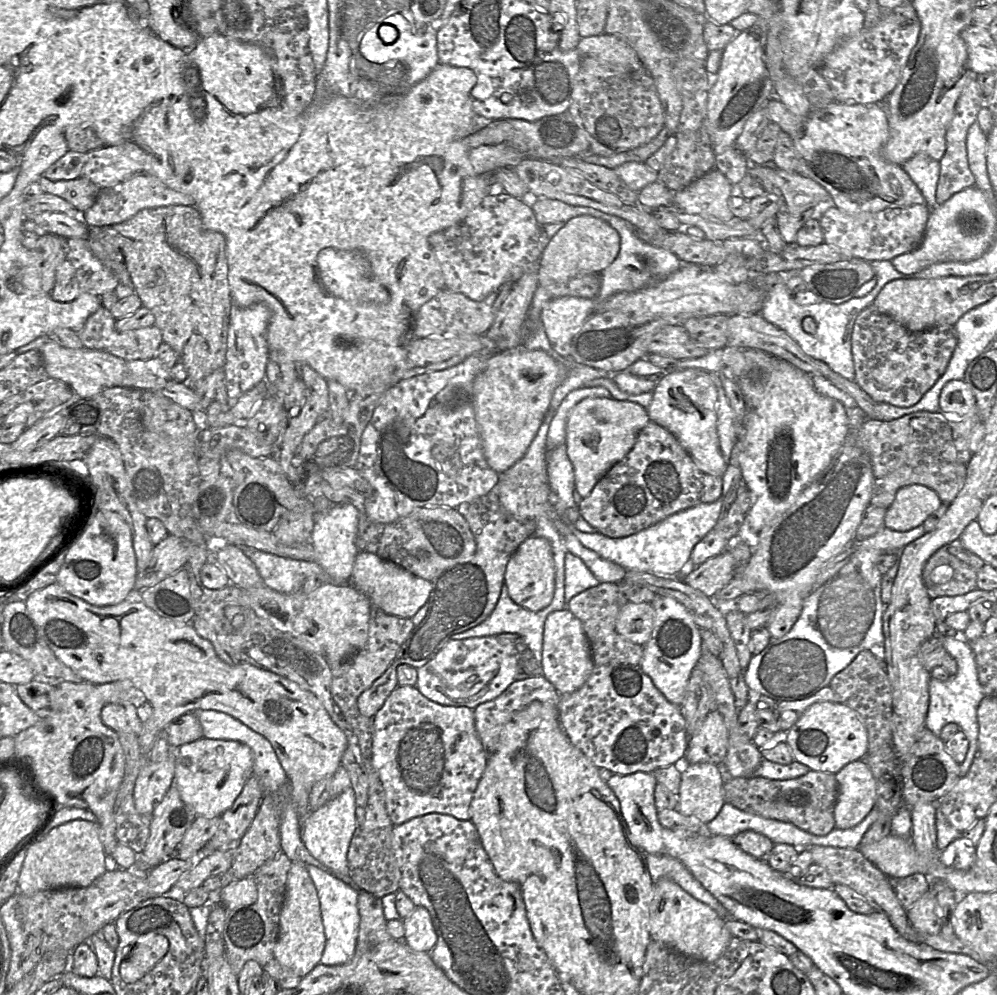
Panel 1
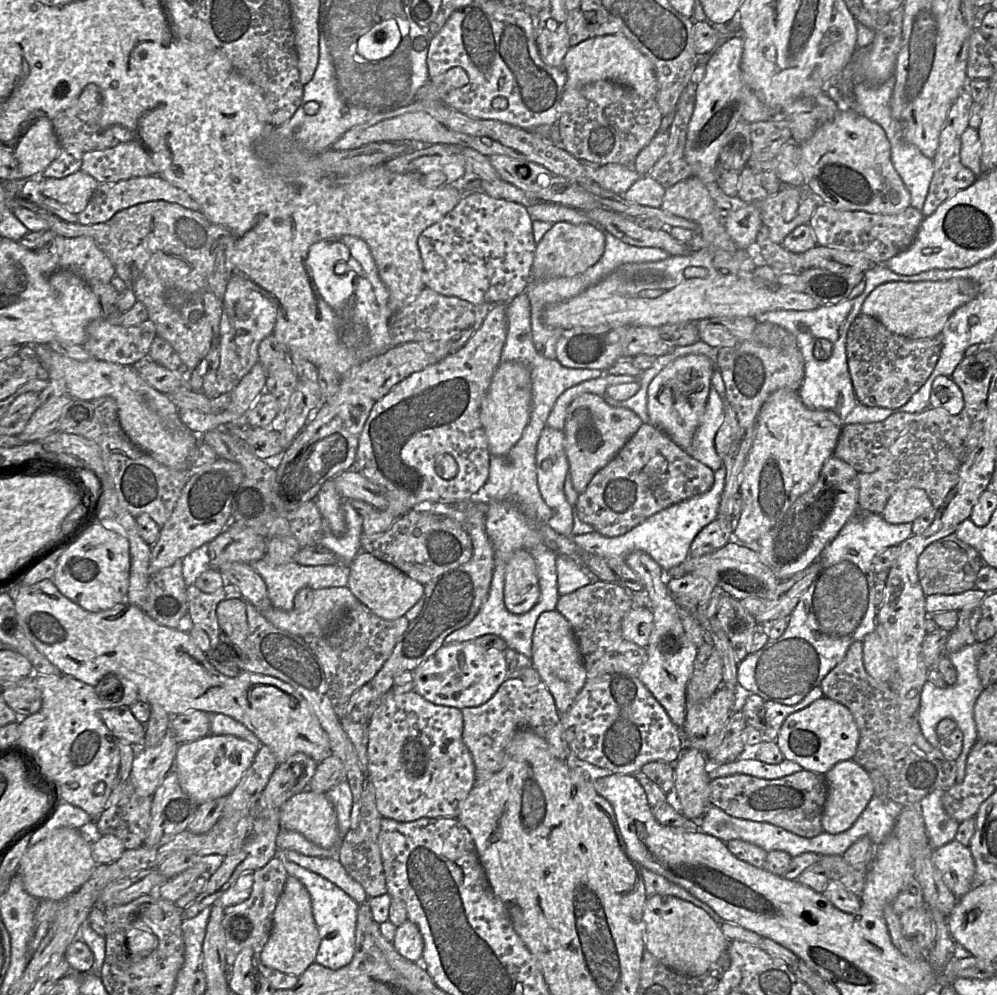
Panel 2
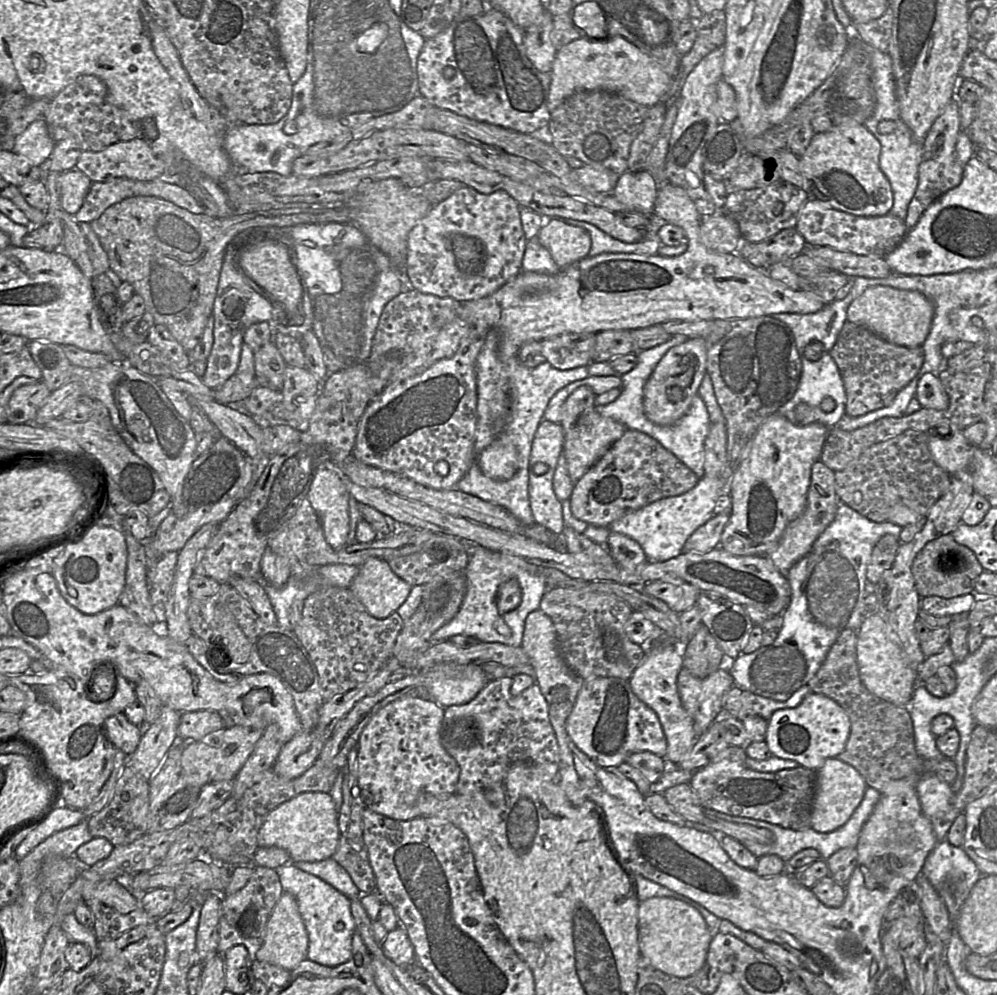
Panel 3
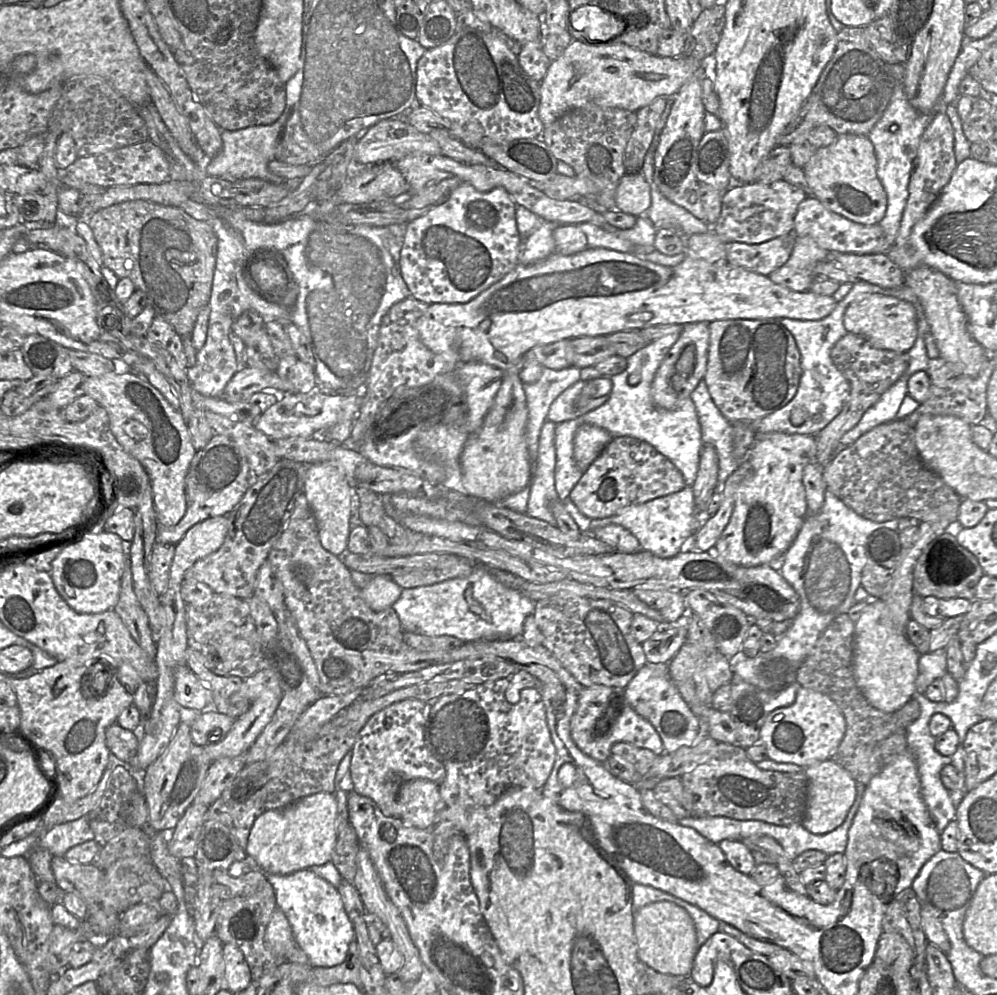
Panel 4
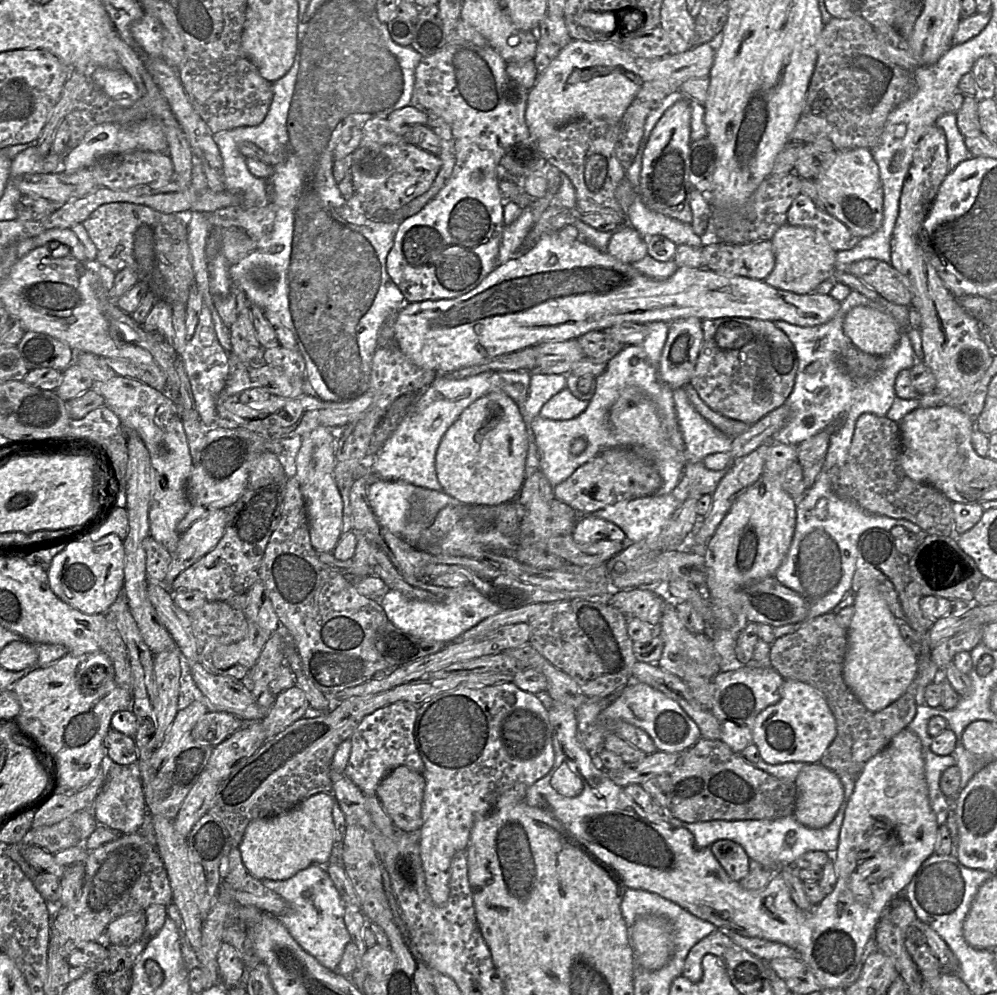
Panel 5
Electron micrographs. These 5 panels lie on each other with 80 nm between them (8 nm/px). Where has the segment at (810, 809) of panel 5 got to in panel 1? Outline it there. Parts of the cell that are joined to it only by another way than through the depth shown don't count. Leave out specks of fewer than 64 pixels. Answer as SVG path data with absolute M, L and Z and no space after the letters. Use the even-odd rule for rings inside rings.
M864 760L848 763L835 774L835 778L838 783L834 808L835 828L852 828L875 806L875 780Z

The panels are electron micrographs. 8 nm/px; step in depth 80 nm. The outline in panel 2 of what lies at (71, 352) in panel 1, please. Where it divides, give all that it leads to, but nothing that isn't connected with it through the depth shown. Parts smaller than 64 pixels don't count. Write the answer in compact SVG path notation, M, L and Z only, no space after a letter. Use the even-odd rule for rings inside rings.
M52 351L49 377L63 379L67 393L75 399L94 401L104 396L112 397L117 404L119 423L134 445L169 468L181 470L189 466L190 452L200 443L199 435L184 425L168 396L146 383L134 367L93 357L77 361Z

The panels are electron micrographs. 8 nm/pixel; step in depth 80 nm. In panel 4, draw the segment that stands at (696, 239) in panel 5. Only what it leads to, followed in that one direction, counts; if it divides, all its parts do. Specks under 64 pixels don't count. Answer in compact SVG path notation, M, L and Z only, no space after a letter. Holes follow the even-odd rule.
M654 182L649 185L651 205L645 215L651 220L656 229L669 228L675 230L678 235L688 237L710 230L712 224L703 222L685 208L668 200Z

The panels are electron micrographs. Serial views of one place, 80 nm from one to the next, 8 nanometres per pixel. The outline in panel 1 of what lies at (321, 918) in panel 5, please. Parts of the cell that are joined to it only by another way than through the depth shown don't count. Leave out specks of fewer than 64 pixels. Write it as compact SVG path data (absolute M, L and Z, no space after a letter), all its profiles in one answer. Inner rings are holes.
M307 865L307 870L318 893L325 929L326 941L320 963L324 965L345 964L352 959L356 949L360 922L358 909L360 890L322 868Z

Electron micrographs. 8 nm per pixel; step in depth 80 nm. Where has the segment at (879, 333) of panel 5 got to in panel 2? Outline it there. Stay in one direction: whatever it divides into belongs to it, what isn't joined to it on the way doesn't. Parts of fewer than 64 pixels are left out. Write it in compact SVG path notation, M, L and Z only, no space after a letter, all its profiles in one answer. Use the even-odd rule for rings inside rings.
M969 278L946 281L887 282L877 286L864 301L861 312L878 319L889 331L911 339L939 335L948 318L979 293L978 282Z

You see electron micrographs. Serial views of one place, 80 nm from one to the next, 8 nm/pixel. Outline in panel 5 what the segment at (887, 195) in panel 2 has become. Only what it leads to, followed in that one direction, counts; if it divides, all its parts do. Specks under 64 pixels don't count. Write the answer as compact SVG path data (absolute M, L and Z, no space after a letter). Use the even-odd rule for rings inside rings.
M870 149L836 150L829 165L814 180L826 211L841 221L858 238L874 234L883 222L883 185Z

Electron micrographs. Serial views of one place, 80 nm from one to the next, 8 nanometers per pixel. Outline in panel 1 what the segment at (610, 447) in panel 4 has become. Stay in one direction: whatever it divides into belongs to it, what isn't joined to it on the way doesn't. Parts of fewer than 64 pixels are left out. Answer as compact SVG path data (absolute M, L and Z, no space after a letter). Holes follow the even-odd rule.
M648 422L629 453L616 463L578 504L580 516L596 532L624 538L647 529L665 518L722 496L722 478L698 469L691 456L666 429Z

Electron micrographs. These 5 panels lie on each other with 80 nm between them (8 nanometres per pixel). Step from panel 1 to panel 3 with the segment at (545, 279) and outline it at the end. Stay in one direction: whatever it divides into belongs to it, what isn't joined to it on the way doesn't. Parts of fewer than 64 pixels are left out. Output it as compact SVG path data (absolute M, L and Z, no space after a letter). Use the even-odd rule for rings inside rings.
M549 219L538 234L554 263L564 269L590 255L591 237L583 228L562 219Z

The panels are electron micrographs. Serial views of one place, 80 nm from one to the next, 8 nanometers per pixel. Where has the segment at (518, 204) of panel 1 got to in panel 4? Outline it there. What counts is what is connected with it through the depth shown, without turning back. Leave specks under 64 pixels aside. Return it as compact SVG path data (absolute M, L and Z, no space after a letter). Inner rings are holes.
M460 182L441 203L403 223L400 272L410 295L426 304L468 302L511 271L521 244L515 206L502 188L479 192Z

